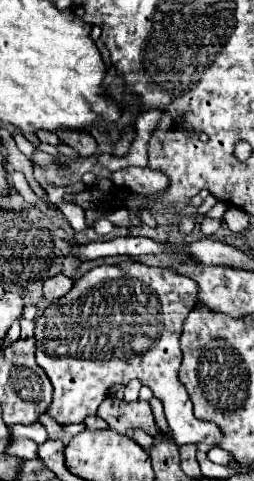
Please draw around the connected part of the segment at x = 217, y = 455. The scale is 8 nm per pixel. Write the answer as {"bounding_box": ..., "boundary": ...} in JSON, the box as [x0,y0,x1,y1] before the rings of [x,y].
{"bounding_box":[208,447,234,465],"boundary":[[[216,447],[216,449],[208,451],[208,459],[210,459],[212,463],[218,463],[218,465],[228,465],[228,463],[234,463],[234,457],[232,457],[228,451],[220,449],[220,447]]]}

